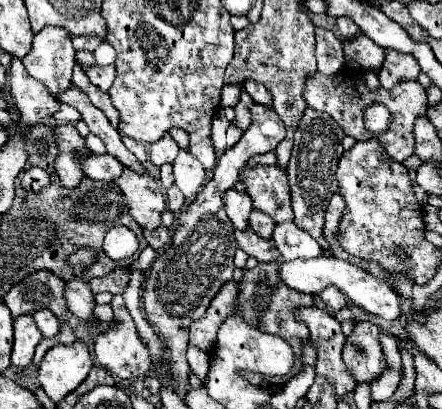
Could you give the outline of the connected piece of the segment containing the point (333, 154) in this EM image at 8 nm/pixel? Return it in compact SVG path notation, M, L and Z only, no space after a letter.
M308 108L300 120L300 126L294 134L294 148L292 158L288 164L288 178L292 186L292 210L294 210L294 222L302 230L306 230L324 250L328 250L328 242L322 240L322 224L324 224L324 212L332 198L332 194L338 192L338 180L336 180L336 168L338 160L344 152L342 148L344 132L338 126L334 118L330 118L324 112L316 112L314 108Z

